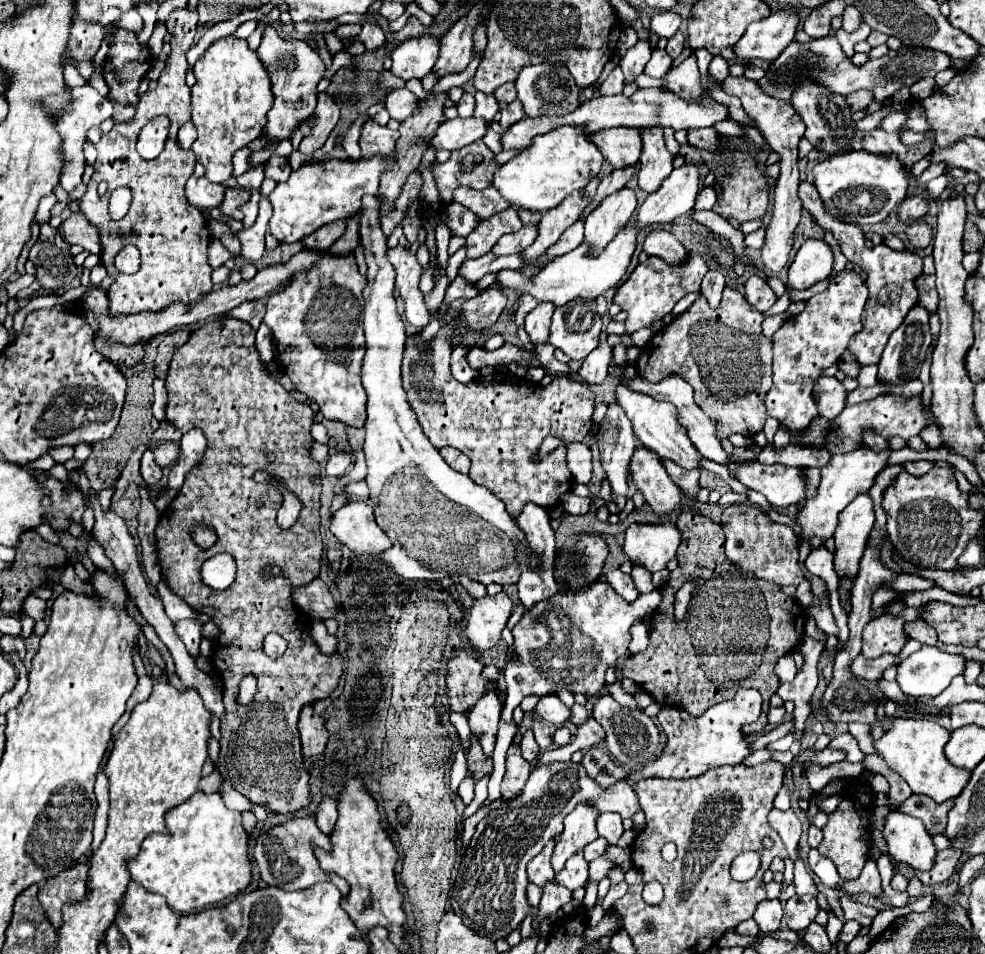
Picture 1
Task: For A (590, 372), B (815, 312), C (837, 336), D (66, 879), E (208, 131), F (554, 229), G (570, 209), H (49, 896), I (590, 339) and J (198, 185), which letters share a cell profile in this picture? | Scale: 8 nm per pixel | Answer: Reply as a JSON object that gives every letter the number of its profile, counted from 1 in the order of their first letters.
{"A":1,"B":2,"C":2,"D":3,"E":4,"F":5,"G":5,"H":3,"I":6,"J":7}

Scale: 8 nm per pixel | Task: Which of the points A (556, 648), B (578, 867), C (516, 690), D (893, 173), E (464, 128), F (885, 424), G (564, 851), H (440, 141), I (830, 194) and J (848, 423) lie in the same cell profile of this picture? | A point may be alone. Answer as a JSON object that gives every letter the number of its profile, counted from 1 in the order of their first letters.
{"A":1,"B":2,"C":1,"D":3,"E":4,"F":5,"G":6,"H":4,"I":3,"J":5}

